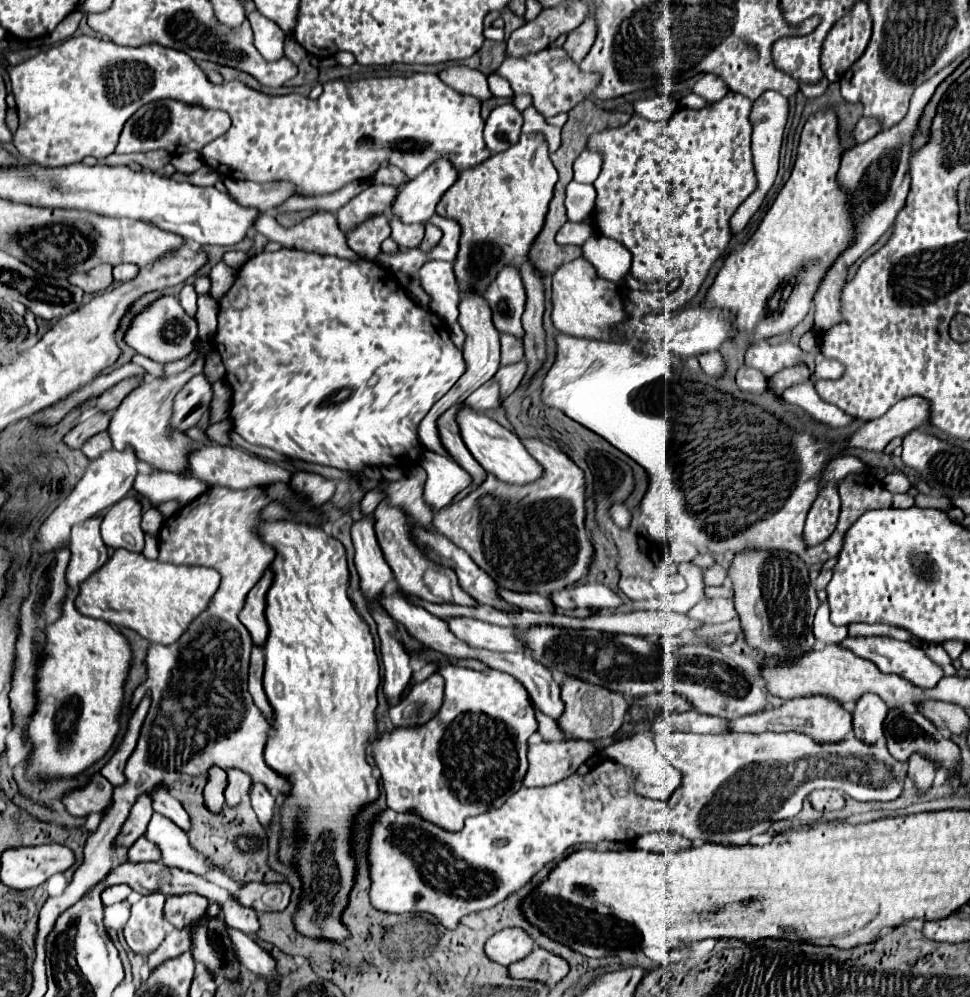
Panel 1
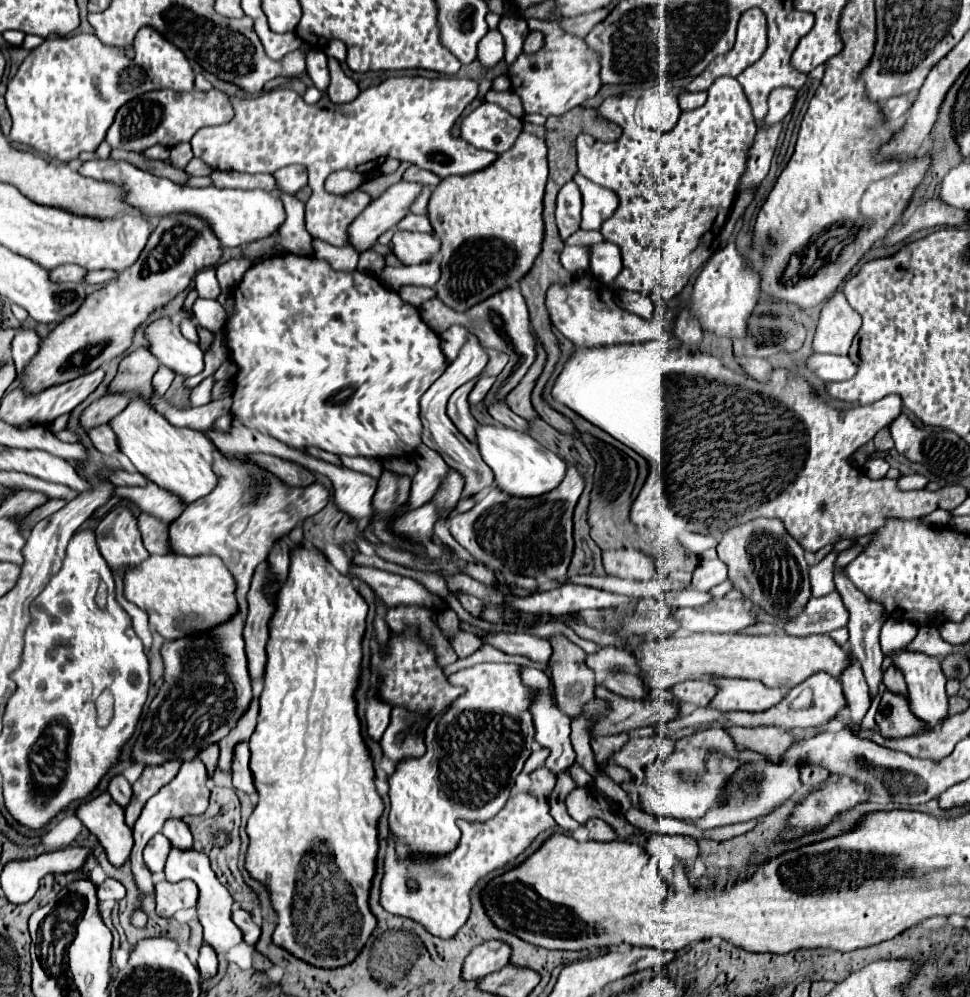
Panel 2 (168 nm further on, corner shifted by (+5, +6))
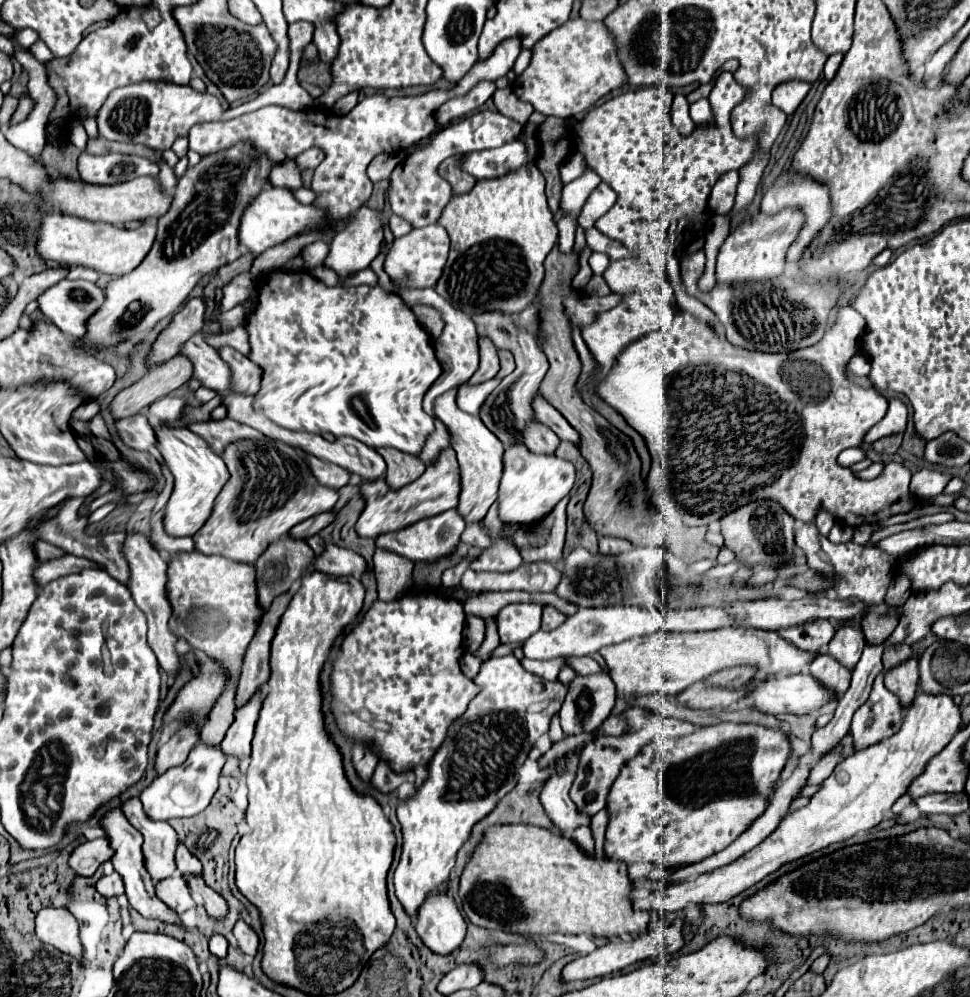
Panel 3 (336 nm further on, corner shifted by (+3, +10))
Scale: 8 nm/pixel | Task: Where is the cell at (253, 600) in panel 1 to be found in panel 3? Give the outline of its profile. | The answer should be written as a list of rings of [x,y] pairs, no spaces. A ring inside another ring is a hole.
[[[324,512],[324,514],[312,516],[312,518],[296,524],[288,534],[292,534],[292,538],[302,538],[302,540],[306,540],[306,538],[310,538],[312,534],[318,534],[318,532],[320,532],[324,526],[328,526],[332,520],[334,520],[332,514],[330,514],[330,512]]]

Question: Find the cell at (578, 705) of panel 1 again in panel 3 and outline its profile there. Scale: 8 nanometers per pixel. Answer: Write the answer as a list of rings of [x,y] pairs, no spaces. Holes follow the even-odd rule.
[[[546,606],[546,608],[544,608],[544,616],[542,616],[542,628],[544,628],[544,630],[554,630],[554,628],[560,626],[564,620],[566,620],[566,616],[564,616],[562,612],[558,612],[558,610],[552,608],[552,606]]]

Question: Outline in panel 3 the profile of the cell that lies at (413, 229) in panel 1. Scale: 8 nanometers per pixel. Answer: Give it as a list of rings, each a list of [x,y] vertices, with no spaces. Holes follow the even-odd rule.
[[[430,224],[424,228],[414,228],[406,236],[400,236],[394,240],[390,252],[386,254],[384,270],[390,274],[392,280],[398,280],[400,284],[408,288],[426,288],[434,286],[436,280],[442,274],[442,266],[448,258],[450,238],[448,232],[440,224]]]

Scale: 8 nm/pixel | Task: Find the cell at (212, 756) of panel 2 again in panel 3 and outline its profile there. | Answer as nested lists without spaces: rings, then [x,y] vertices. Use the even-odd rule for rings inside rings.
[[[180,552],[168,562],[168,602],[172,606],[170,628],[198,652],[216,658],[230,674],[230,686],[214,706],[208,722],[200,730],[200,742],[220,746],[234,718],[234,694],[240,676],[242,656],[250,644],[258,620],[264,614],[256,598],[254,566],[228,560],[224,556],[206,556],[202,552]]]

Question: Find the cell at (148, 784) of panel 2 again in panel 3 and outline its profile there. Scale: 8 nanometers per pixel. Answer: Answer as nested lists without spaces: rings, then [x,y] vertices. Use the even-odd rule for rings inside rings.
[[[184,726],[180,728],[166,744],[162,744],[158,748],[156,754],[156,764],[154,764],[154,772],[156,774],[164,774],[166,770],[180,766],[182,762],[186,762],[190,750],[194,748],[194,744],[200,740],[200,732],[194,726]]]

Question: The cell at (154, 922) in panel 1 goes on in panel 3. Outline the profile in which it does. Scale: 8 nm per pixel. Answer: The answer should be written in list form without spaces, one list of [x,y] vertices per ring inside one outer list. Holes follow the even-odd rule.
[[[200,741],[190,751],[190,756],[184,764],[168,770],[166,774],[158,776],[144,792],[140,794],[140,800],[144,804],[144,812],[152,820],[170,820],[170,818],[182,818],[182,816],[196,816],[202,810],[208,808],[216,788],[220,770],[224,766],[224,756],[220,748],[212,748]]]

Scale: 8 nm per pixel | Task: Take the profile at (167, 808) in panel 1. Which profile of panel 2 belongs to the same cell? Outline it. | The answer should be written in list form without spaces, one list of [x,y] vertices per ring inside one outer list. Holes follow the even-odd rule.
[[[170,820],[162,828],[162,834],[170,840],[176,850],[192,850],[192,834],[182,820]]]

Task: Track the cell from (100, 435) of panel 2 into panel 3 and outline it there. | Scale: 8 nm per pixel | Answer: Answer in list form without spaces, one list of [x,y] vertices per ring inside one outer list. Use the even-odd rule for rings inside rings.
[[[132,416],[132,418],[122,418],[122,420],[116,420],[116,432],[118,432],[118,438],[134,448],[134,450],[150,450],[154,452],[154,432],[146,420],[146,416]]]

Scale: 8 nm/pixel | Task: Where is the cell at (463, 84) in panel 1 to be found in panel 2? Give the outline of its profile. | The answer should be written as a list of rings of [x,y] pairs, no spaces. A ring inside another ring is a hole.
[[[491,89],[486,94],[485,101],[498,104],[500,108],[504,108],[510,114],[518,114],[516,118],[522,118],[524,116],[524,109],[520,97],[516,96],[514,92],[496,92],[496,90]]]

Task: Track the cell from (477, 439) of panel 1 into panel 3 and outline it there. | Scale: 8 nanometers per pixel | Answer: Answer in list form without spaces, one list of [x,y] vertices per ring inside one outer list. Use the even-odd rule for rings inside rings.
[[[518,442],[516,446],[506,446],[502,460],[504,474],[500,480],[498,496],[502,522],[530,526],[544,518],[572,490],[576,470],[570,460],[558,458],[556,454],[532,454],[522,442]]]

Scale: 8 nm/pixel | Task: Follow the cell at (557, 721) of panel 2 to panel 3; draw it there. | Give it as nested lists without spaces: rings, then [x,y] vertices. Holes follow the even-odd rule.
[[[560,770],[560,774],[552,774],[540,792],[540,802],[554,824],[562,832],[572,832],[576,826],[584,824],[584,818],[578,816],[576,804],[570,800],[568,792],[572,786],[574,774],[568,770]]]

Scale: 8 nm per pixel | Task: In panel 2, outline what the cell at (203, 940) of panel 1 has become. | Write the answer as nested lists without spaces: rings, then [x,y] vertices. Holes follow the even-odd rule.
[[[180,880],[176,884],[158,882],[156,884],[156,912],[158,916],[172,918],[174,912],[184,908],[194,908],[198,900],[198,888],[190,880]]]

